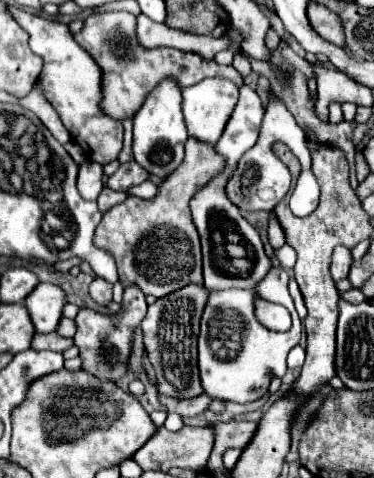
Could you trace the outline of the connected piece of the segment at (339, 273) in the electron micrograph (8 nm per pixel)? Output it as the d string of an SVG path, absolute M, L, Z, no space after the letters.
M336 246L334 248L334 254L332 254L332 266L330 266L332 280L334 282L344 280L348 276L348 272L350 272L350 266L352 266L350 250L346 246Z

